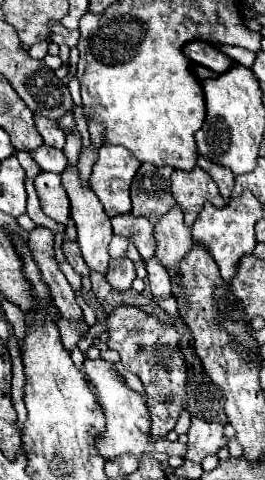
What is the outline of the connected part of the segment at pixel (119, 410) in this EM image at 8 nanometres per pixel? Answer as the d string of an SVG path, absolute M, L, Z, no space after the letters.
M104 359L84 361L84 367L86 367L88 379L94 383L94 387L100 395L104 415L106 415L106 433L98 439L98 449L106 461L116 461L122 455L134 455L136 459L140 459L144 453L166 453L166 455L184 457L184 453L186 453L184 443L178 443L178 441L172 443L162 437L150 435L150 413L144 405L144 397L138 395L136 391L132 391L126 385L124 377L120 373L116 373L108 361L104 361Z

